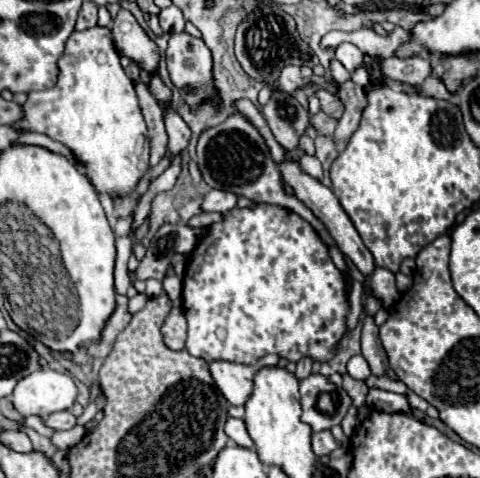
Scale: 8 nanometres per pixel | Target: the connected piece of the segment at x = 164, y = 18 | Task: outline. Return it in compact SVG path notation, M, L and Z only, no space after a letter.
M170 6L170 8L164 8L160 12L160 26L166 34L178 34L178 32L184 32L184 26L186 26L186 20L182 16L182 12L176 8L176 6Z

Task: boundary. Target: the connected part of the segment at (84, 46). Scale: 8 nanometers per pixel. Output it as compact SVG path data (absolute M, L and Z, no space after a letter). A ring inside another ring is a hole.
M108 28L74 32L58 62L60 76L54 88L30 92L22 106L22 118L10 124L18 132L40 132L62 142L82 168L96 192L108 198L132 196L138 182L150 170L150 140L132 80L120 66L120 54Z

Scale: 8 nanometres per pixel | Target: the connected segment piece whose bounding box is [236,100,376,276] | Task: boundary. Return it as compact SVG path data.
M238 100L238 102L236 102L236 110L238 110L240 114L244 114L244 116L264 134L264 140L268 142L268 146L270 146L270 150L272 150L272 158L274 158L274 162L278 164L278 168L280 168L284 180L294 188L296 198L302 200L302 202L314 212L314 216L326 226L326 230L330 232L330 236L332 236L334 242L338 244L340 252L342 252L346 258L350 258L350 260L356 264L356 268L358 268L364 276L372 276L374 270L376 270L374 258L372 258L370 250L364 246L364 242L362 242L362 238L360 238L360 234L358 234L358 230L354 228L354 224L352 224L352 220L348 218L348 214L344 212L344 208L340 206L340 202L338 202L338 198L334 196L334 192L332 192L330 188L326 188L324 184L320 184L318 180L314 180L314 178L310 178L308 174L304 174L298 164L294 164L294 162L284 162L284 154L286 154L286 152L284 152L282 146L272 138L272 132L268 130L268 124L266 124L264 118L260 116L260 112L258 112L258 108L256 108L254 102L250 102L250 100Z

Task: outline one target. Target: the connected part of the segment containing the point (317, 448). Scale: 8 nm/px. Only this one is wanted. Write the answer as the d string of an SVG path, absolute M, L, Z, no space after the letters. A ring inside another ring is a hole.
M330 430L314 432L312 434L312 450L316 456L328 456L336 448L336 440L330 434Z

